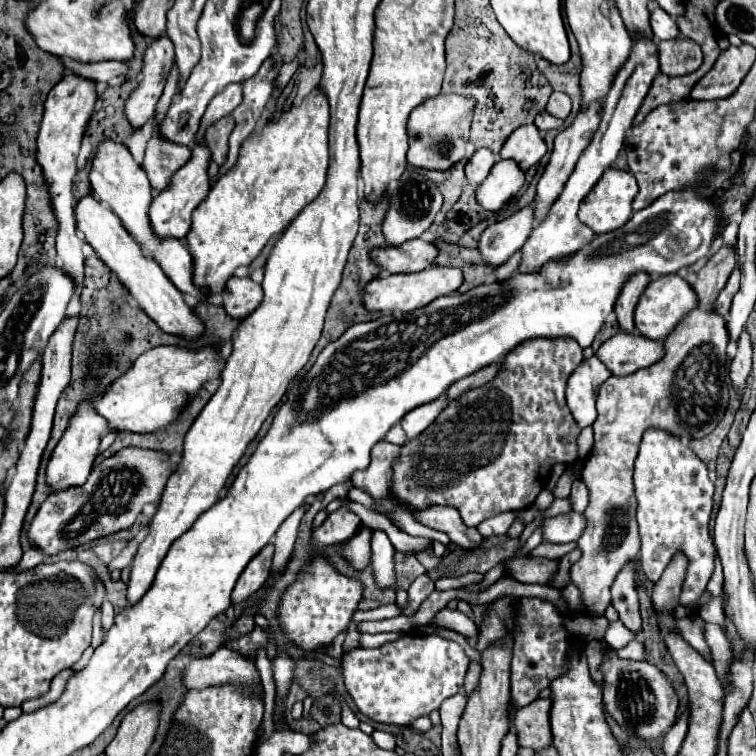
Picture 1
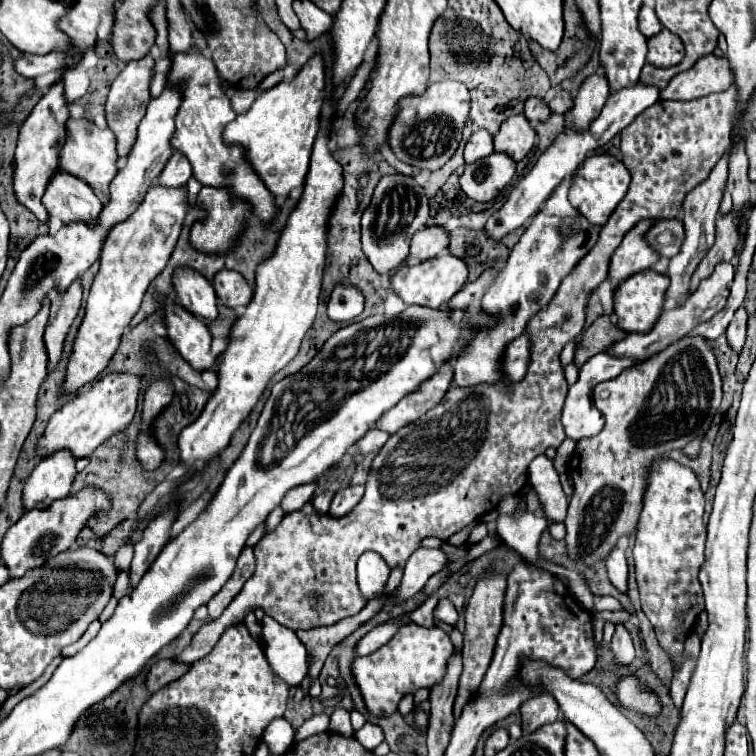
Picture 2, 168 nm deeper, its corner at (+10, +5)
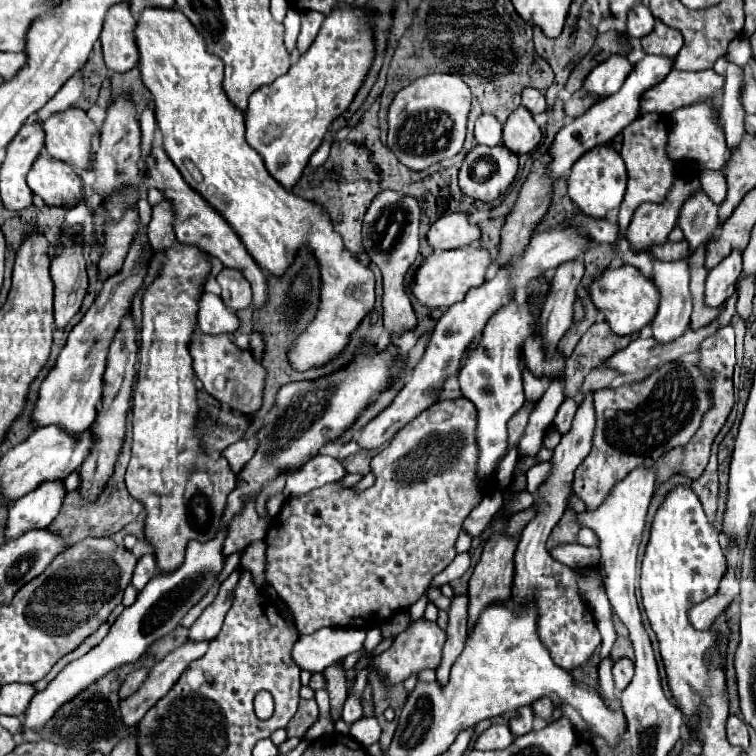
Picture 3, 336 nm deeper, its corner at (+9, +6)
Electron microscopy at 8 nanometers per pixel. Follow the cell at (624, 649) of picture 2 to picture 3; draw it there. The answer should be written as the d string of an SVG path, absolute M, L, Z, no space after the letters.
M621 658L615 666L613 666L613 680L615 680L615 688L623 690L625 686L629 686L631 678L633 678L633 662L629 658Z

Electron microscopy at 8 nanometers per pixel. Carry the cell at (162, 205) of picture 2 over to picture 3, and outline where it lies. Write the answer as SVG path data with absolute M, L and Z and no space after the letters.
M139 228L139 234L125 258L125 264L119 274L107 278L103 282L103 288L95 300L95 304L87 310L83 320L69 332L67 344L61 350L55 366L49 370L47 378L41 384L39 398L33 408L33 426L49 426L55 424L59 428L65 428L65 434L79 436L81 432L89 430L95 416L97 416L97 404L101 400L101 376L105 372L105 356L107 348L117 332L117 326L121 324L121 316L127 314L127 308L133 302L133 296L143 284L143 278L147 274L147 266L139 262L143 254L143 242L147 242L145 232Z

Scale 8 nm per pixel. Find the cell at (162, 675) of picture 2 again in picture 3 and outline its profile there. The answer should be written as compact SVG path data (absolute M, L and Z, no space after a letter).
M141 668L141 670L135 670L135 672L131 672L127 678L125 678L125 682L123 682L123 686L119 688L119 696L121 698L127 698L127 696L131 696L141 684L143 684L143 680L147 678L147 668Z

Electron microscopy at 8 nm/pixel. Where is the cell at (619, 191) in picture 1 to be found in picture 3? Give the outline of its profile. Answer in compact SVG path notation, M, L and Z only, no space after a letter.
M597 146L585 152L581 160L577 160L567 184L569 184L571 200L583 214L593 218L605 218L609 210L619 208L623 202L623 194L627 186L627 170L625 170L623 158L611 146Z

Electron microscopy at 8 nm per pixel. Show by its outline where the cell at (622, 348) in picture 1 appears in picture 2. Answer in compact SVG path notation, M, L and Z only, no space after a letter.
M720 263L720 265L716 265L714 273L708 279L704 279L694 293L690 293L690 297L688 297L688 301L684 305L680 305L676 309L662 311L662 315L656 321L656 325L654 325L652 331L648 331L648 333L628 333L624 339L612 343L610 349L604 349L604 353L612 355L612 357L616 357L616 355L618 357L632 357L636 361L644 361L644 359L660 353L670 343L674 343L680 337L688 335L696 325L712 319L724 307L724 301L728 299L728 289L732 285L732 277L734 277L734 265L732 263Z

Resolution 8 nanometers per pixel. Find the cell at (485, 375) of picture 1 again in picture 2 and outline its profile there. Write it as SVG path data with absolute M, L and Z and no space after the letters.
M520 335L504 349L504 357L502 357L504 377L508 377L510 381L520 381L526 375L526 363L530 355L528 349L530 349L530 343L526 335Z

